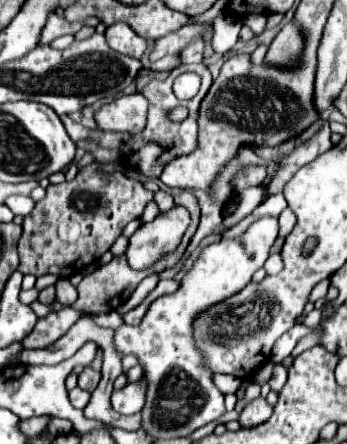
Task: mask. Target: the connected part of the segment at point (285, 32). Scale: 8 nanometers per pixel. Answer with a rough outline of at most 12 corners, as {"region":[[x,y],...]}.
{"region":[[287,23],[269,45],[267,63],[289,65],[303,49],[299,29]]}

